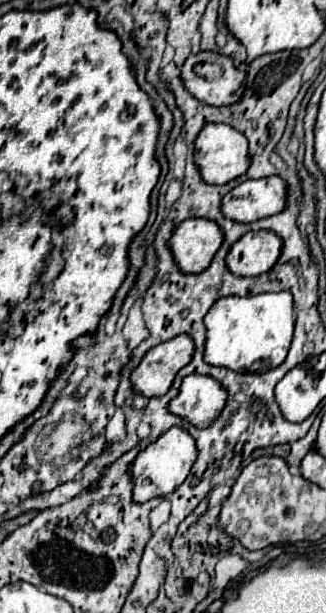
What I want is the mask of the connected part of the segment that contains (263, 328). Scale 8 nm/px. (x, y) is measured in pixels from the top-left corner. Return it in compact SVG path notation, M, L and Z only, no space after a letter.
M290 292L256 294L256 296L226 296L214 302L204 318L206 322L206 352L204 360L212 366L226 366L234 372L268 372L278 368L288 354L294 336L294 304Z

